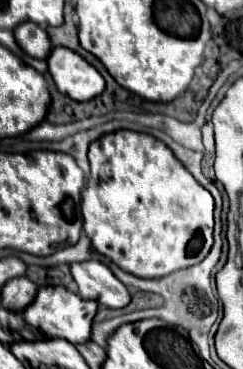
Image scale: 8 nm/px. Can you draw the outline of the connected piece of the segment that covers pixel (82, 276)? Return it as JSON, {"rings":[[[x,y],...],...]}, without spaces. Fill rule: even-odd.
{"rings":[[[84,261],[78,265],[70,265],[70,271],[78,285],[78,295],[82,299],[92,299],[112,309],[128,305],[130,301],[128,289],[100,261]]]}

